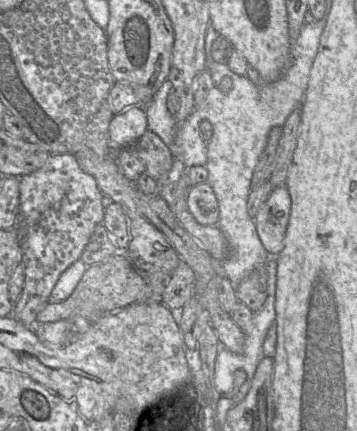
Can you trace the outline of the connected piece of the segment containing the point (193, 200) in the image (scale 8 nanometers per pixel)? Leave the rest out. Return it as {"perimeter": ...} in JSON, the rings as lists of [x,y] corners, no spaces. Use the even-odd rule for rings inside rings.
{"perimeter":[[[207,183],[192,186],[186,197],[187,209],[201,225],[217,225],[219,207],[212,187]]]}

